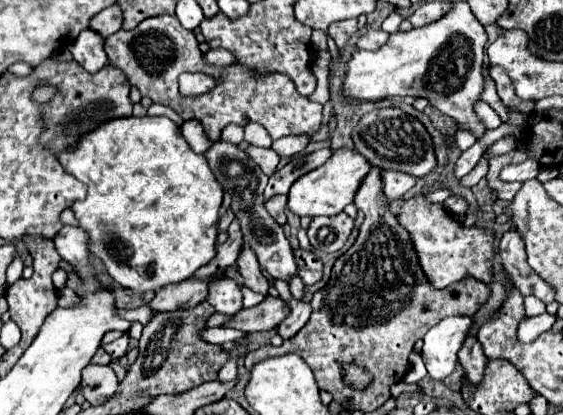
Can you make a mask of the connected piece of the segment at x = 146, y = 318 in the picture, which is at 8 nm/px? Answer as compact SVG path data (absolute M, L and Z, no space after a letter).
M148 305L138 307L138 309L132 309L132 311L118 311L118 313L120 313L120 317L124 317L128 321L138 321L142 325L148 325L152 321L152 317L156 315L154 309L150 309Z

